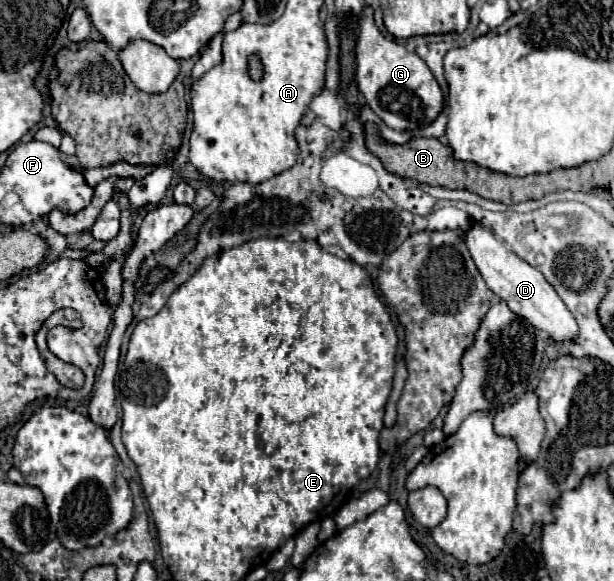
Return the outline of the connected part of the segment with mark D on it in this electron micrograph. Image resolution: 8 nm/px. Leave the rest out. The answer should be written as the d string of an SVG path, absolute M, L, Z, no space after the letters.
M481 224L473 226L465 234L467 248L475 260L475 266L479 268L485 284L489 286L491 292L495 292L501 300L507 302L511 312L517 312L517 316L523 316L529 320L535 328L545 330L555 346L563 348L563 354L571 354L569 346L573 340L577 340L577 320L573 320L573 314L569 308L565 308L565 302L557 296L553 286L545 280L537 268L529 266L525 260L515 256L505 248L505 244L491 234L491 230L483 228Z

